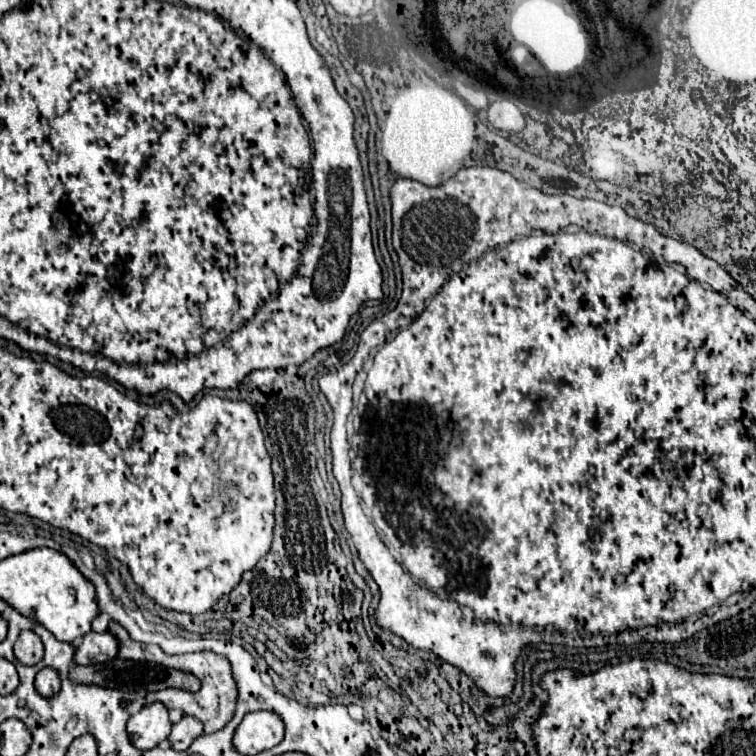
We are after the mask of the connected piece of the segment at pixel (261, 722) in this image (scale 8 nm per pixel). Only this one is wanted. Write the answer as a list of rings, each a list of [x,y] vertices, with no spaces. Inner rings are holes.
[[[247,713],[233,735],[233,747],[241,755],[257,755],[281,743],[283,725],[275,713]]]

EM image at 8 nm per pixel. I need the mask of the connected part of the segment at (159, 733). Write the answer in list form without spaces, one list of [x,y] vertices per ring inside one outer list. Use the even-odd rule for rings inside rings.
[[[161,703],[145,705],[127,721],[129,739],[141,751],[157,747],[163,739],[169,737],[169,729],[171,721],[167,717],[167,709]]]

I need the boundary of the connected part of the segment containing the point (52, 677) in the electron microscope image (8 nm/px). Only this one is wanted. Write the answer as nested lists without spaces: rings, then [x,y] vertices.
[[[49,667],[41,669],[41,671],[37,673],[37,677],[35,677],[35,689],[37,689],[37,693],[43,695],[43,697],[53,697],[53,695],[57,695],[59,689],[61,689],[61,681],[59,681],[59,677],[57,677],[57,671],[55,671],[55,669],[49,669]]]

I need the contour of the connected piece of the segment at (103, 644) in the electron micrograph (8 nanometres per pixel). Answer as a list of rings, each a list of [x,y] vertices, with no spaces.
[[[89,631],[77,647],[73,661],[77,665],[101,665],[117,655],[117,639],[111,633]]]

